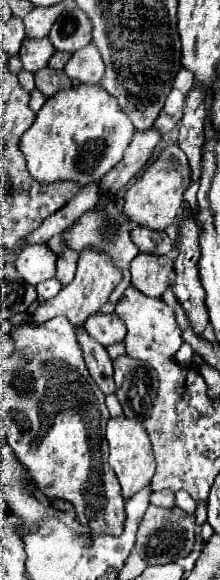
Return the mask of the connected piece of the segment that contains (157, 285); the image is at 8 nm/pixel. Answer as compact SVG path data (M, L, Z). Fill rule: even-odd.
M139 252L131 262L131 284L145 296L159 298L173 278L171 256L153 256Z

